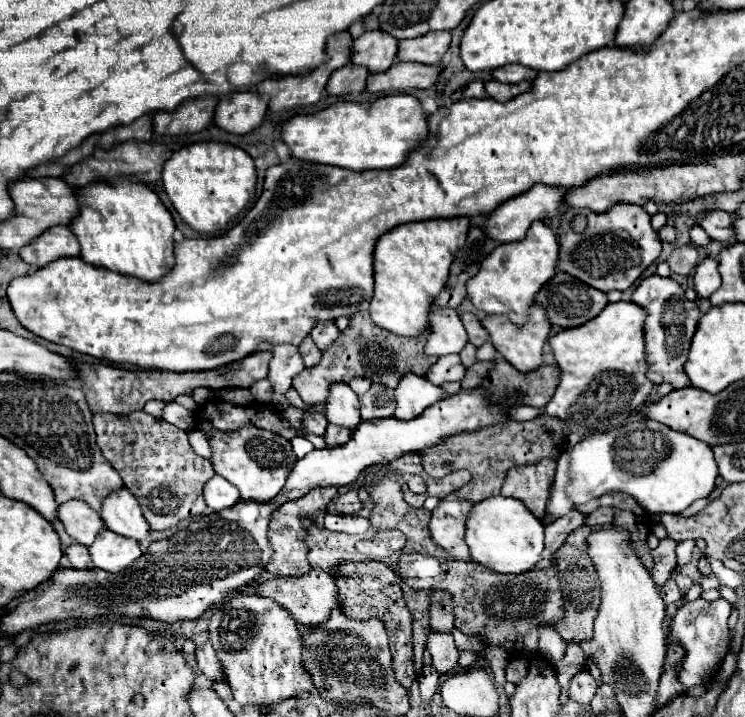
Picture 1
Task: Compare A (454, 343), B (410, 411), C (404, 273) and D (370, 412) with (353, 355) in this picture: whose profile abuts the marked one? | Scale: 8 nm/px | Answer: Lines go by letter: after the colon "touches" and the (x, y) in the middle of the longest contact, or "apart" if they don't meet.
A: touches (424, 350)
B: touches (407, 373)
C: touches (388, 330)
D: touches (383, 384)

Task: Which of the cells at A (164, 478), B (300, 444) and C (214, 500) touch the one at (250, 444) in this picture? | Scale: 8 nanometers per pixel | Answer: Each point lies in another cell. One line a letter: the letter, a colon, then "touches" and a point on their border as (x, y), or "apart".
A: touches (212, 466)
B: touches (292, 450)
C: touches (231, 483)

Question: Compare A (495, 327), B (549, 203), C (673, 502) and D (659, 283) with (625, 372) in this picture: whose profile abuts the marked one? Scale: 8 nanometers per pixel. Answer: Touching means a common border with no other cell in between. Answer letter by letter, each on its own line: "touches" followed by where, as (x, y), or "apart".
A: touches (548, 338)
B: apart
C: touches (597, 433)
D: touches (644, 340)

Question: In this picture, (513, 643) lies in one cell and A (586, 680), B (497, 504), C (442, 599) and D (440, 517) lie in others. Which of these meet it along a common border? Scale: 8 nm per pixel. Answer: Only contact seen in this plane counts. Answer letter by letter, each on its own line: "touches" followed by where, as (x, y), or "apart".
A: apart
B: touches (497, 571)
C: touches (452, 601)
D: touches (463, 560)

